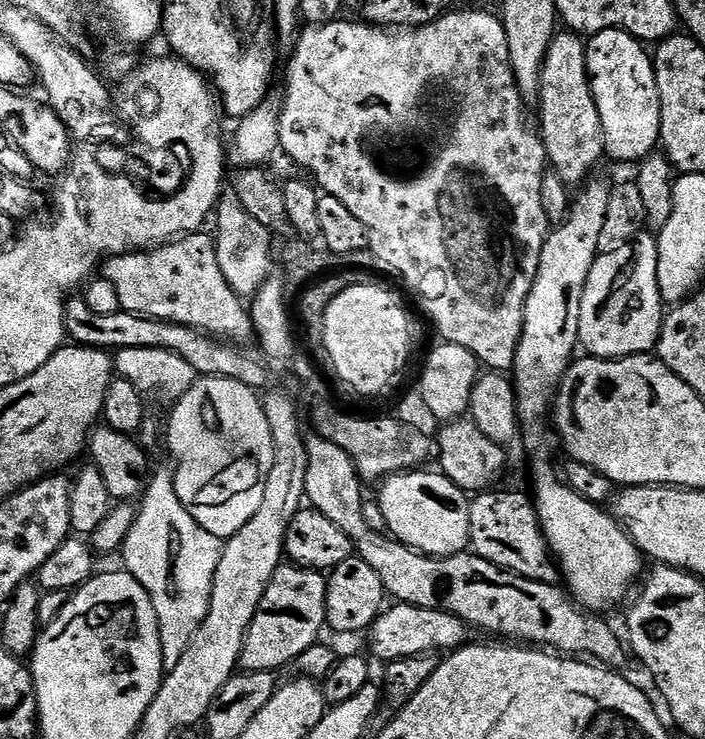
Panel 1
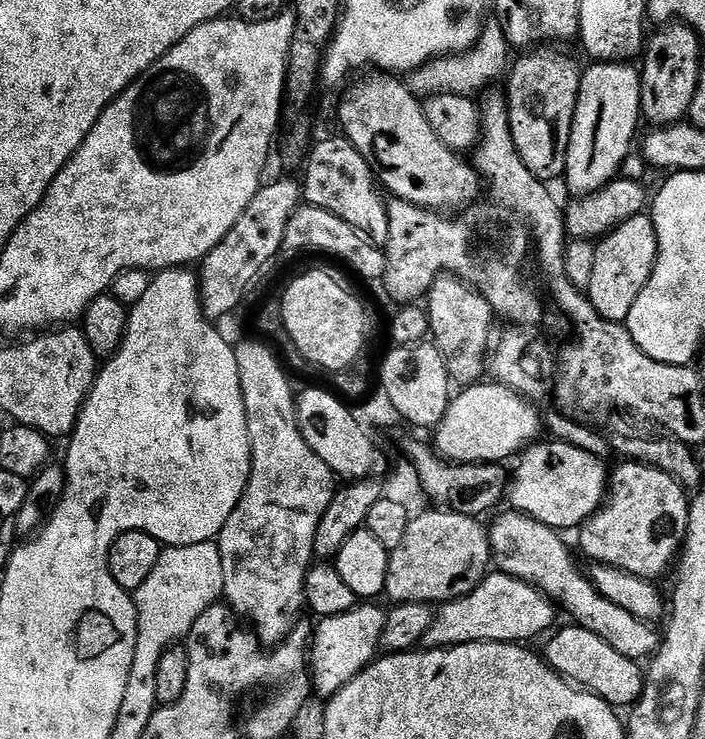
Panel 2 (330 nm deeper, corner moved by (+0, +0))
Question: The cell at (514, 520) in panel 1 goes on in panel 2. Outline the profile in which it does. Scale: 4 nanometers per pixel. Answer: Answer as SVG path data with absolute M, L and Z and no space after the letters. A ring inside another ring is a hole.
M508 510L505 516L498 517L488 528L492 558L499 571L533 584L553 604L563 611L565 608L576 619L573 621L579 627L598 634L602 642L610 642L610 646L614 646L618 654L626 654L626 658L637 662L644 662L655 656L662 643L661 633L655 632L651 623L639 620L634 614L622 610L622 606L614 606L614 602L602 598L602 594L598 594L598 590L588 579L585 569L576 565L567 542L560 536L563 535L557 529L515 510Z

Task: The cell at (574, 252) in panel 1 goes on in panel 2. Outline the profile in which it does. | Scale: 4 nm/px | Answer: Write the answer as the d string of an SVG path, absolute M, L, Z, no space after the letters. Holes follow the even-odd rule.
M592 62L589 63L589 68L583 69L580 78L580 93L578 94L578 102L576 103L576 113L572 119L572 133L570 134L570 146L566 154L566 166L564 167L563 179L568 180L568 188L572 194L588 195L591 192L596 192L597 189L609 184L611 180L617 179L621 175L620 167L624 164L624 159L632 152L632 139L636 136L636 127L642 124L642 113L640 110L640 73L634 67L631 68L631 63L628 62Z

